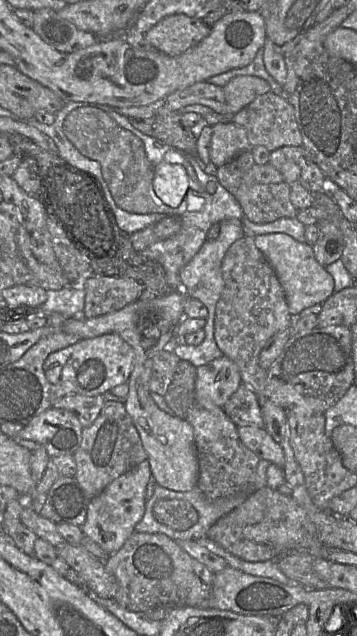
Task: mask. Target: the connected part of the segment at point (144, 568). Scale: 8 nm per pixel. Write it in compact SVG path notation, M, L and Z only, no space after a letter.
M137 533L105 561L119 588L115 600L132 612L154 608L200 607L212 594L215 574L191 557L180 545L163 534Z

